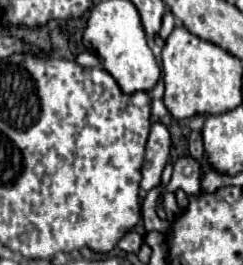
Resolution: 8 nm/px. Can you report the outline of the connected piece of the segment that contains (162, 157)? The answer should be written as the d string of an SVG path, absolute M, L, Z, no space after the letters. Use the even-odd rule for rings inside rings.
M153 123L147 139L147 147L145 147L145 163L141 169L143 173L141 189L151 191L161 183L161 173L169 161L169 151L171 151L171 139L169 139L167 127L163 123Z

